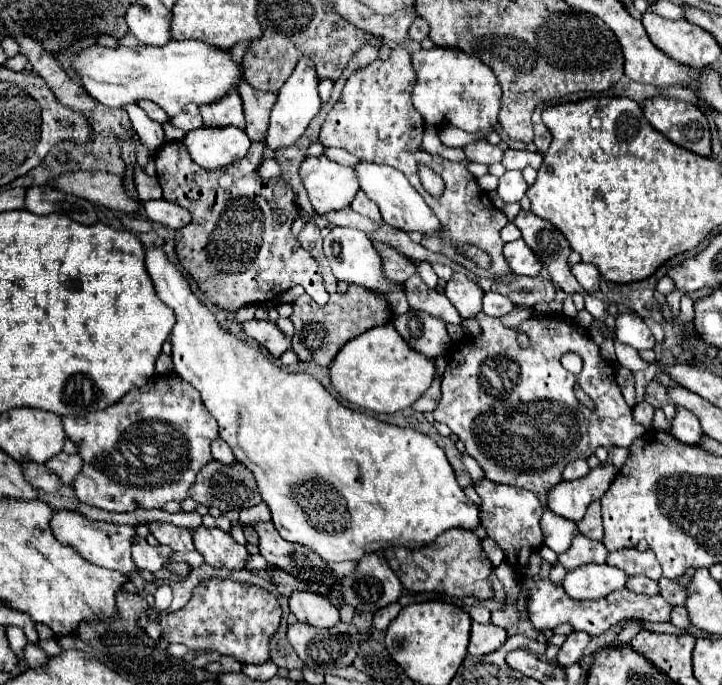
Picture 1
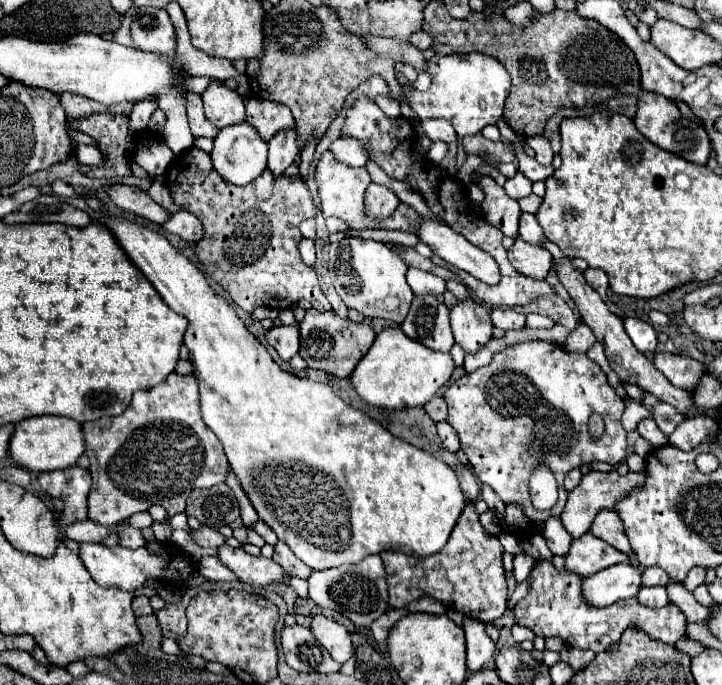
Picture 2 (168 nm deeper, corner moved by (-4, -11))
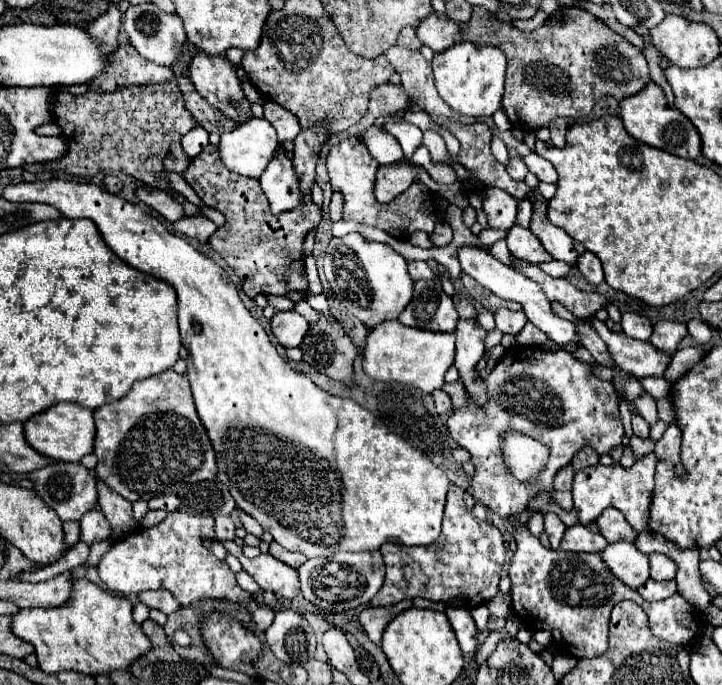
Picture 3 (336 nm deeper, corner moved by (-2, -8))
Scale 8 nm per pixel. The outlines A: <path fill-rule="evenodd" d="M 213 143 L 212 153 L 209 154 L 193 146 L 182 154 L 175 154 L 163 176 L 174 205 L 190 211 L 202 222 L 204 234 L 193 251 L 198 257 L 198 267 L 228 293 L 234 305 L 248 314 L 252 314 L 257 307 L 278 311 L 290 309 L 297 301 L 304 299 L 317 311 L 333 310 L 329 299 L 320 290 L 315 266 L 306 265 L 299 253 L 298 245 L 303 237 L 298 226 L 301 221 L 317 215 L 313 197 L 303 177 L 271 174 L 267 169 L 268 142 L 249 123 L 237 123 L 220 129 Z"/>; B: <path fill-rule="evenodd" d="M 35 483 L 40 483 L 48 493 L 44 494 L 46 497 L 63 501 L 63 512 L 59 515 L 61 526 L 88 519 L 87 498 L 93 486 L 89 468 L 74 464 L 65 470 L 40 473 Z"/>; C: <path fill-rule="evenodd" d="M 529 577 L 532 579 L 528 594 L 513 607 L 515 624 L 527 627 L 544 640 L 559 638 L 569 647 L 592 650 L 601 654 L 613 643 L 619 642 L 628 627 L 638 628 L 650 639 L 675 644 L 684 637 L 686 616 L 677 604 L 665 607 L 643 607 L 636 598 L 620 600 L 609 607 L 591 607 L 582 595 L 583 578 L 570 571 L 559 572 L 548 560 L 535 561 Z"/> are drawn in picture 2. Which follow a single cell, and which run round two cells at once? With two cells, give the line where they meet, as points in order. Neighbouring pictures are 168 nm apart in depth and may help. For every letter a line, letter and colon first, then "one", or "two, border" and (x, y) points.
A: two, border (209, 153), (212, 167), (223, 178), (236, 184), (245, 184), (252, 181), (266, 168)
B: one
C: one

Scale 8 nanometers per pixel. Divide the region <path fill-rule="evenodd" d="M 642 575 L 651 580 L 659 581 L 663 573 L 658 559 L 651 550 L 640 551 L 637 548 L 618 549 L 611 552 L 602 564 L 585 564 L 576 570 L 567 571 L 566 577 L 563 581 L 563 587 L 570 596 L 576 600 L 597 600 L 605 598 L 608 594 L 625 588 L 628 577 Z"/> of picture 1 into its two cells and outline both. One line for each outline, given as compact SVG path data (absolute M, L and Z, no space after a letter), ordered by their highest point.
M637 548L618 549L609 554L606 563L623 569L629 577L642 575L659 581L663 575L658 559L649 549L644 551Z
M585 564L576 570L567 571L563 587L576 600L597 600L625 588L628 573L610 564Z

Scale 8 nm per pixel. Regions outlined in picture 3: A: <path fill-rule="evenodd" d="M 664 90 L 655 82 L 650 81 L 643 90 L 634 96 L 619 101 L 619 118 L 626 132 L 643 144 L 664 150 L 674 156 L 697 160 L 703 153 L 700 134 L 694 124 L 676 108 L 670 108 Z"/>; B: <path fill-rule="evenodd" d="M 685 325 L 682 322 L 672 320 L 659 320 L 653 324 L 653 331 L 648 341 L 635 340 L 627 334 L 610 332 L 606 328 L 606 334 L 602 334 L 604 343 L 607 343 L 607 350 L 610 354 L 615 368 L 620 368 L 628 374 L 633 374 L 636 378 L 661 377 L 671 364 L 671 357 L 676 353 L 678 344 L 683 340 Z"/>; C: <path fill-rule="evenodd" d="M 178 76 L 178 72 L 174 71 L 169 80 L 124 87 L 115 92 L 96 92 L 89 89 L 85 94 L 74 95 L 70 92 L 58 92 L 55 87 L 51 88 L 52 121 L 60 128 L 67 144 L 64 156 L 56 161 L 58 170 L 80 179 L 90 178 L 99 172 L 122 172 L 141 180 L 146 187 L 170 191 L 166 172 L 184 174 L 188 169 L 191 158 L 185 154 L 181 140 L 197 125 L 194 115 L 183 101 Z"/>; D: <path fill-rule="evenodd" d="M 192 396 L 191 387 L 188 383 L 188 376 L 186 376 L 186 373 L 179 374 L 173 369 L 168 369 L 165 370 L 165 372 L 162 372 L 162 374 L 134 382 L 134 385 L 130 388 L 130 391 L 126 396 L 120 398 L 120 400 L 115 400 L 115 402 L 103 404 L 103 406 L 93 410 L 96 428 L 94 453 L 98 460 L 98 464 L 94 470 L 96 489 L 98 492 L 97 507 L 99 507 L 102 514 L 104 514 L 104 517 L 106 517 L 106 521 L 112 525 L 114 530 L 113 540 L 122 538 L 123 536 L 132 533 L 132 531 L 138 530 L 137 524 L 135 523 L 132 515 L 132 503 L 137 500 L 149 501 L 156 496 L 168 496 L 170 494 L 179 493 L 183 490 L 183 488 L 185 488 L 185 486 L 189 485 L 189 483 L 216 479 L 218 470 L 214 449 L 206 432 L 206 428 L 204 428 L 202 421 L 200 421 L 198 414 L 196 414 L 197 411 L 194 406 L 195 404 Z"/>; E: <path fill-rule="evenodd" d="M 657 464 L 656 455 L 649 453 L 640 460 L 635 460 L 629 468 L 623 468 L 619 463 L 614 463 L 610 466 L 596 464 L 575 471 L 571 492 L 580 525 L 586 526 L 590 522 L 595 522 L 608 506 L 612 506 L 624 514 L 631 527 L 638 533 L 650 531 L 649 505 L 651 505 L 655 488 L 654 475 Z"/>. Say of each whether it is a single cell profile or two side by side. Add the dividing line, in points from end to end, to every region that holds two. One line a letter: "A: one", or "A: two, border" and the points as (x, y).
A: one
B: two, border (647, 341), (659, 349), (671, 356)
C: one
D: two, border (95, 477), (97, 476), (115, 492), (132, 502)
E: one

